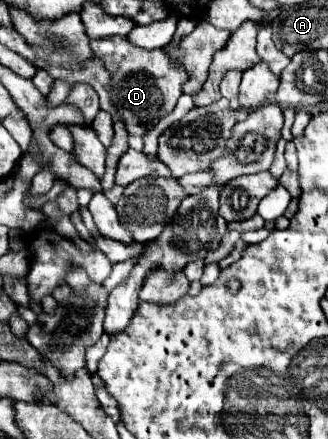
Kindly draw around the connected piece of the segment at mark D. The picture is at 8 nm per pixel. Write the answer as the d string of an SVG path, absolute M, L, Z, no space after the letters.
M124 37L96 39L90 43L90 47L94 55L98 55L98 59L106 65L106 69L114 73L114 81L110 83L110 99L114 101L114 107L126 125L128 147L140 151L144 135L174 109L188 75L182 67L172 67L162 49L140 49L130 45L130 41Z

